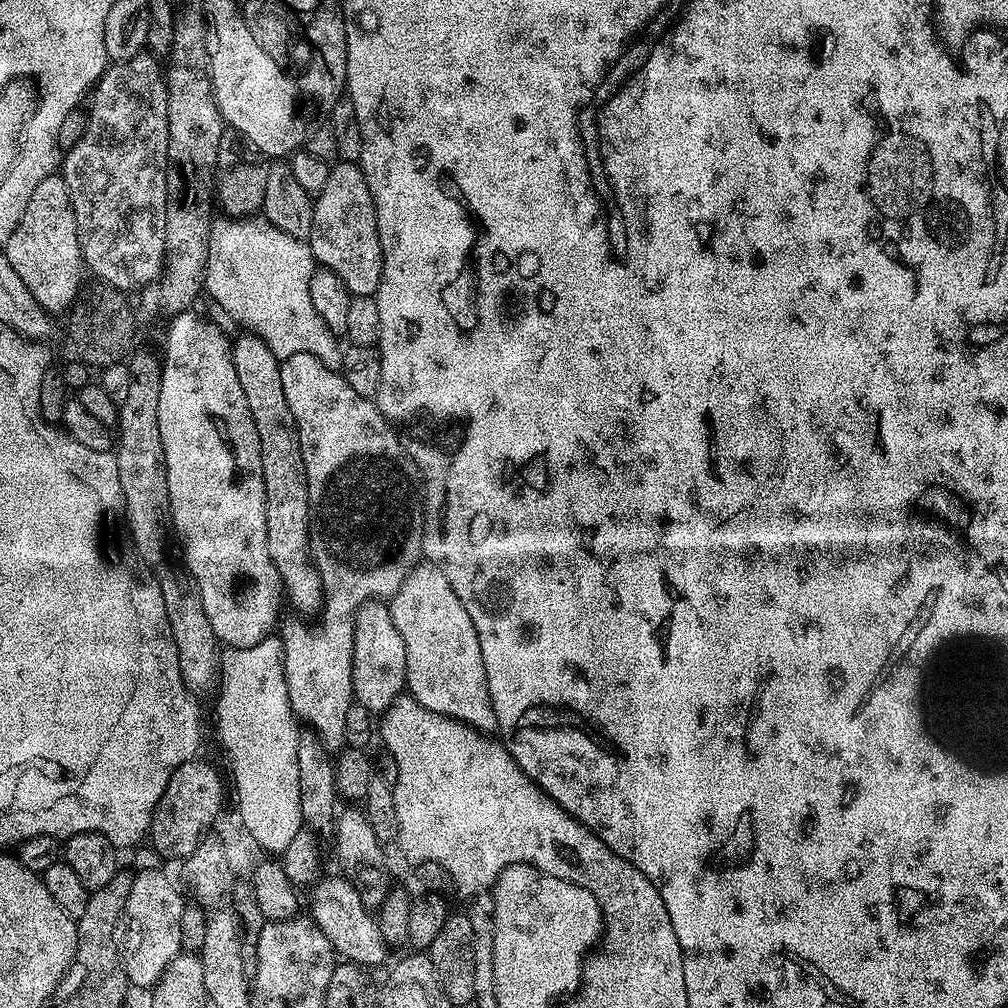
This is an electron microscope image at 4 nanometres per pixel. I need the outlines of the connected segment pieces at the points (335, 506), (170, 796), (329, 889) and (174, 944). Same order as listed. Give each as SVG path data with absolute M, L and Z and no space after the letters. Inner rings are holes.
M299 352L290 354L280 361L280 373L282 374L282 390L286 393L286 403L290 406L290 414L294 414L294 422L298 430L298 442L302 446L302 462L306 466L306 482L310 494L310 518L308 519L308 533L310 534L310 554L312 561L316 563L318 574L322 578L324 587L324 607L319 617L318 628L303 628L296 624L288 633L283 633L284 642L284 673L286 674L286 690L290 698L292 715L297 721L304 720L309 729L319 736L321 742L330 750L340 750L346 744L346 714L354 702L352 694L352 655L354 654L354 628L352 618L362 604L373 598L391 598L402 586L402 582L408 577L408 571L415 568L421 559L424 550L424 493L422 481L416 465L408 458L404 451L401 437L396 437L397 429L381 414L372 400L362 398L362 394L356 393L344 380L335 368L328 368L314 354Z
M200 759L188 760L174 770L170 782L166 782L162 798L158 798L158 806L152 812L147 839L152 840L153 850L168 860L180 862L190 855L220 812L220 784L216 781L216 772Z
M343 875L328 876L317 879L311 885L312 891L312 912L310 919L316 923L326 934L326 938L332 944L333 953L345 961L369 966L368 964L380 964L384 960L386 945L380 928L376 924L376 916L358 898L358 890L349 880L345 880Z
M137 871L132 877L130 896L126 898L122 917L122 935L118 940L129 985L151 989L168 963L181 953L181 919L186 900L180 897L181 889L177 888L170 877L160 872Z

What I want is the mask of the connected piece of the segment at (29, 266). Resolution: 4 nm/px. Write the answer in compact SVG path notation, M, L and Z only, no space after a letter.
M53 174L44 179L40 185L34 186L34 194L26 206L26 214L20 219L20 225L14 230L14 234L10 234L7 244L3 245L2 254L8 259L10 266L14 266L18 278L26 282L26 290L34 294L34 298L43 306L45 312L64 314L76 303L76 298L82 291L80 279L86 276L86 265L80 249L80 235L70 194L63 175Z

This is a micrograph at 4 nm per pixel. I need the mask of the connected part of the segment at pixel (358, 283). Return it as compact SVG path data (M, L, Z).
M336 162L330 167L326 186L315 193L312 233L308 236L312 259L321 268L334 270L353 296L375 297L384 265L384 251L378 238L376 207L364 172L356 162Z

